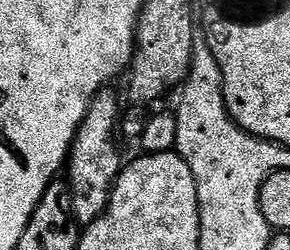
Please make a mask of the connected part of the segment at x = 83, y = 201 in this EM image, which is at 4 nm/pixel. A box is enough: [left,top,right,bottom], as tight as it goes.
[66,91,124,229]

